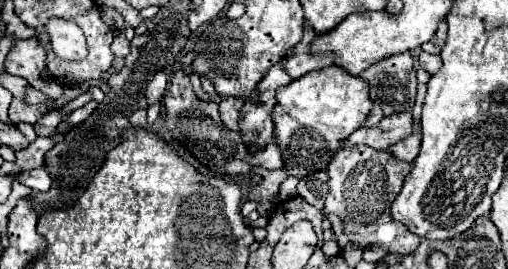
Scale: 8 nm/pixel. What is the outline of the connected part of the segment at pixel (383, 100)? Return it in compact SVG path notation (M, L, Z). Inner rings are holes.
M407 52L369 66L361 74L361 78L369 82L371 98L379 108L383 108L385 116L389 116L391 112L413 110L417 80L413 70L413 58Z

